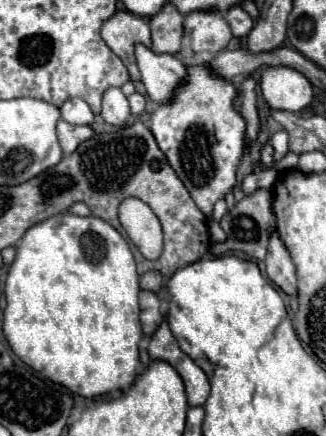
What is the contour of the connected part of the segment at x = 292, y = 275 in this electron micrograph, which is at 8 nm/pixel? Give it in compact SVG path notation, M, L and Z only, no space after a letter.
M278 232L270 236L270 246L266 256L266 274L280 290L284 290L286 294L296 294L296 268Z

